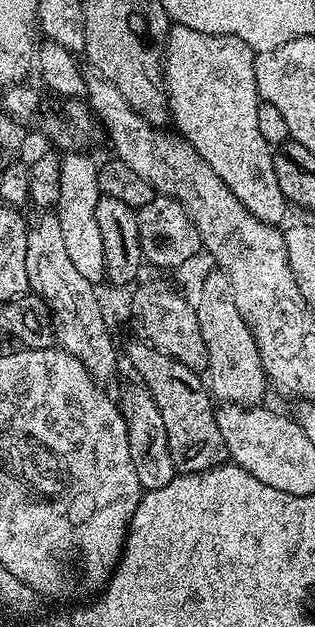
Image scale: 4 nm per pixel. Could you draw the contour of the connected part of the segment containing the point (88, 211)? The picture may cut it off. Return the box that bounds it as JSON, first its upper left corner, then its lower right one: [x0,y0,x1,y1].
[54,150,106,286]

